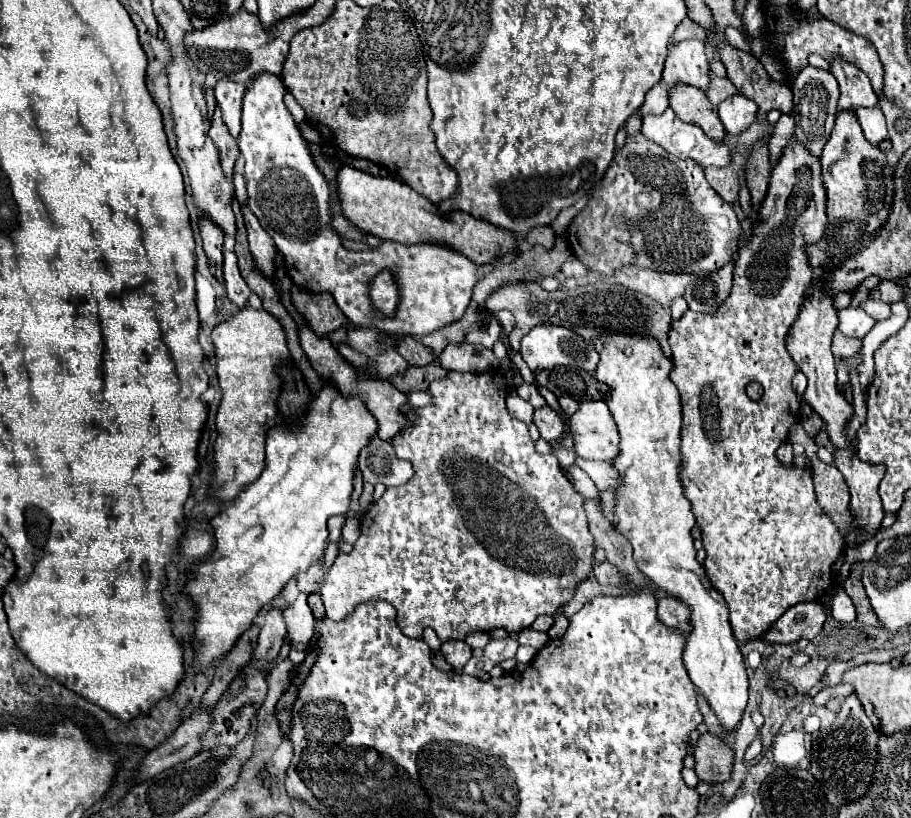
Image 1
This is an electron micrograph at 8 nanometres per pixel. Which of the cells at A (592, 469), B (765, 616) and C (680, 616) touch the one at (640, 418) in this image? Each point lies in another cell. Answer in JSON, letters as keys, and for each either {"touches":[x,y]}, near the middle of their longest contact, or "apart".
{"A":{"touches":[617,478]},"B":{"touches":[680,441]},"C":{"touches":[686,607]}}

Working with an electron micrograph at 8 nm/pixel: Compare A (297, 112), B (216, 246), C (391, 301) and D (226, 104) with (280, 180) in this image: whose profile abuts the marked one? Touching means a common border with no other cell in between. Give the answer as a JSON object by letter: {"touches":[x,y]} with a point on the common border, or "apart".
{"A":{"touches":[288,109]},"B":"apart","C":{"touches":[398,291]},"D":{"touches":[241,111]}}

